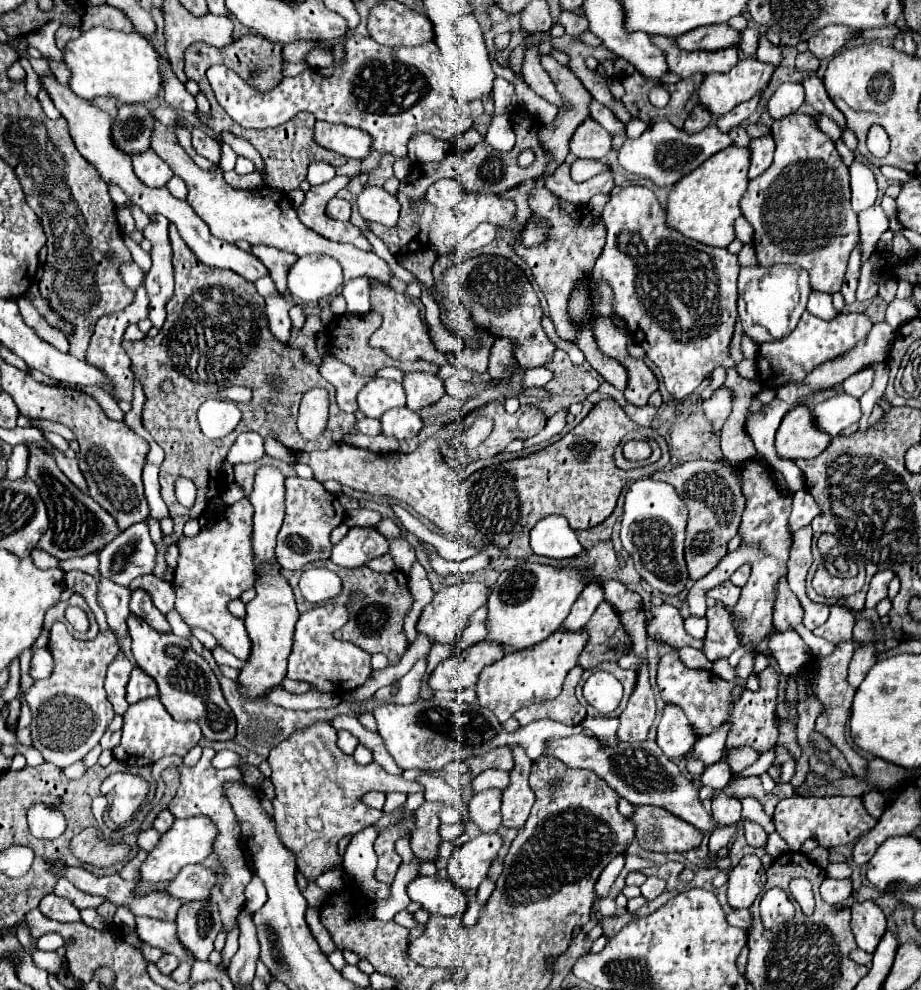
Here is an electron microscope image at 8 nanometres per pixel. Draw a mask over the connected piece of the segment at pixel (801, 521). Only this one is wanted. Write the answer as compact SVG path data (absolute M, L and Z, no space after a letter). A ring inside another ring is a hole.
M806 489L796 491L794 493L794 509L792 509L792 515L790 515L790 529L798 531L800 527L810 525L810 521L816 515L818 515L818 507L816 507L812 495Z

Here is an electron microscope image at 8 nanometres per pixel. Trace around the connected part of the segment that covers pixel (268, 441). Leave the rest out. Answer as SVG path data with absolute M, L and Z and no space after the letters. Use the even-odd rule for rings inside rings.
M271 437L264 438L265 451L274 459L295 463L294 454Z

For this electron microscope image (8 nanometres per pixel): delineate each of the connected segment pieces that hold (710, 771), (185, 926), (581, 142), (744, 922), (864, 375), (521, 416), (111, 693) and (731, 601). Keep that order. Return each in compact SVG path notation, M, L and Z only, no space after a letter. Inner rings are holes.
M718 761L714 765L708 765L704 775L702 775L702 783L728 783L732 771L724 761Z
M188 901L176 915L178 939L196 957L208 959L214 951L214 939L222 931L218 905L214 901Z
M592 117L580 123L570 139L570 153L574 153L576 157L602 159L610 151L612 151L612 135Z
M732 909L726 913L726 921L734 927L742 927L742 929L748 929L752 917L750 917L750 911L738 911L738 909Z
M874 365L864 367L862 371L850 375L850 377L842 383L842 387L844 387L844 391L846 391L848 395L852 395L852 397L862 397L862 395L872 387L872 381L874 381Z
M490 401L478 411L494 419L494 431L488 437L488 445L498 447L494 453L500 453L514 439L528 439L540 433L546 425L544 411L534 405L522 405L514 415L508 415L502 401Z
M120 653L108 667L108 675L106 675L106 693L110 703L114 705L114 711L124 715L128 709L128 701L124 695L124 689L128 685L128 673L134 669L134 665L128 661L128 657L124 653Z
M724 581L724 583L720 583L720 585L712 587L712 589L708 589L708 597L712 597L714 601L724 603L726 607L734 607L736 601L740 599L740 591L742 591L740 587L732 585L730 581Z

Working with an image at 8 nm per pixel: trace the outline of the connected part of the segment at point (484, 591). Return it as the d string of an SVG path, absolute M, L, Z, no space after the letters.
M468 581L468 583L458 583L458 585L448 585L442 587L434 599L424 607L416 629L422 631L424 635L428 635L432 641L440 641L440 643L454 643L454 639L460 635L460 629L464 629L464 625L468 625L468 617L482 605L486 605L488 601L488 593L490 589L484 583L478 581Z

